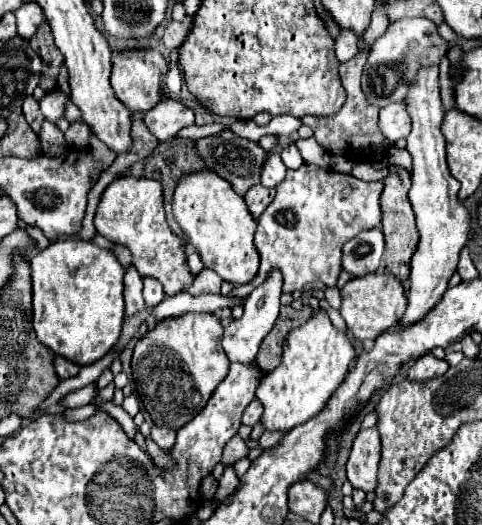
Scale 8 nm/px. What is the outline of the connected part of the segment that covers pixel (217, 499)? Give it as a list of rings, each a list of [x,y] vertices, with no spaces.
[[[226,467],[222,479],[218,481],[218,489],[216,489],[216,495],[214,495],[212,503],[222,503],[222,501],[226,501],[226,497],[228,497],[236,487],[238,487],[238,477],[236,477],[236,473],[234,473],[232,467]]]

